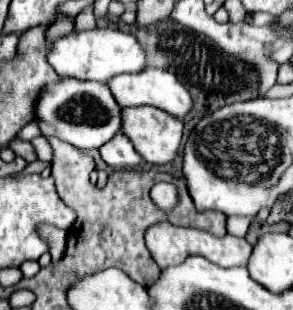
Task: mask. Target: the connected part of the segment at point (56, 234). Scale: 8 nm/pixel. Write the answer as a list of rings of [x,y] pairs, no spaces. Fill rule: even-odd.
[[[42,225],[38,231],[40,231],[40,237],[48,243],[48,251],[52,255],[52,261],[58,261],[66,249],[66,231],[52,227],[52,225]]]

